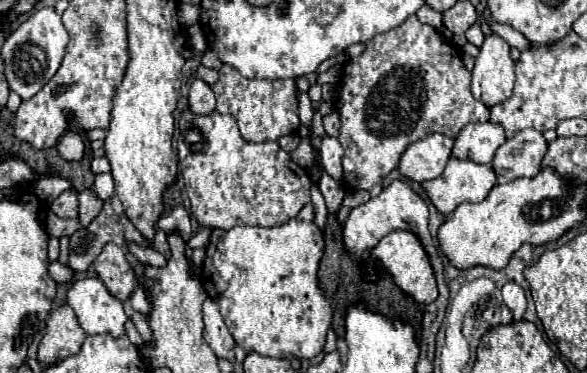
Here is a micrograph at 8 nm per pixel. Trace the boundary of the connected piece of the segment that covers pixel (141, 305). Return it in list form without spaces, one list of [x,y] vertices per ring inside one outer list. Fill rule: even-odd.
[[[137,288],[135,292],[133,292],[133,296],[131,296],[131,308],[135,310],[135,312],[141,312],[141,314],[151,314],[151,304],[149,304],[149,300],[147,300],[147,296],[145,296],[145,292],[141,290],[141,288]]]

